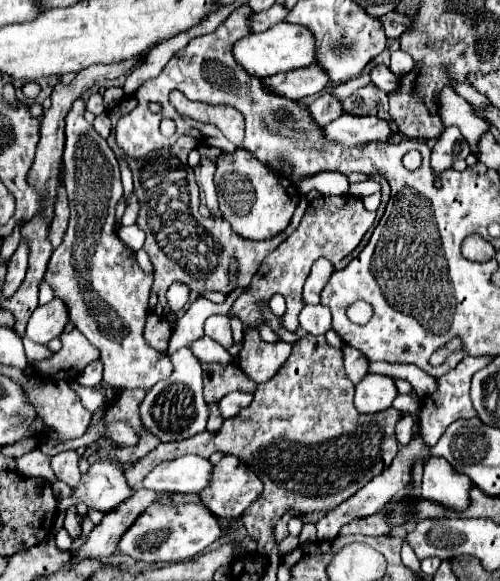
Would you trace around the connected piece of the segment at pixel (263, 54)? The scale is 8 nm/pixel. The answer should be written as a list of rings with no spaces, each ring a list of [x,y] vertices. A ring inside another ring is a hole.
[[[282,22],[278,26],[272,26],[266,32],[250,34],[250,36],[242,38],[240,42],[236,42],[234,56],[238,58],[238,62],[250,74],[260,76],[260,78],[268,78],[272,74],[280,74],[280,72],[288,72],[288,70],[296,70],[296,68],[304,68],[304,66],[314,64],[314,58],[316,58],[316,38],[314,38],[314,34],[306,26]]]

